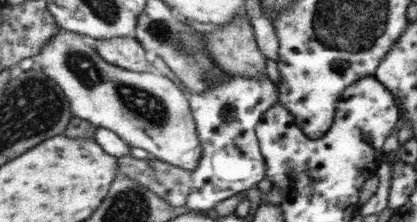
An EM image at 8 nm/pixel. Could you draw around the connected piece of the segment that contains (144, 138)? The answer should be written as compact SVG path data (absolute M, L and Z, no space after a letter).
M59 27L56 37L38 53L38 69L63 88L72 115L109 129L130 147L146 150L152 157L191 173L202 157L202 142L181 88L162 74L128 71L108 63L84 39L82 34Z

